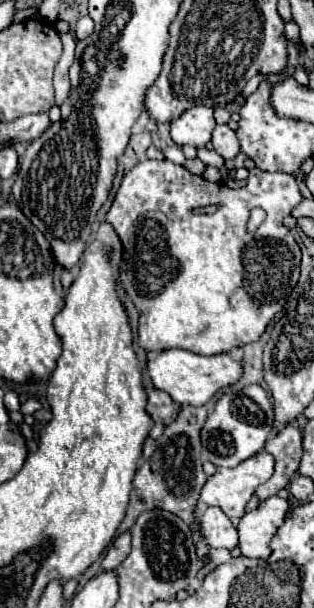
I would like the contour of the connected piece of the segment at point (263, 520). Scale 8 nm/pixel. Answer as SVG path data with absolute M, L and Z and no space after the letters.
M269 497L257 505L257 509L245 513L237 525L239 549L245 557L265 559L269 557L269 541L283 525L289 511L289 501L281 497Z

